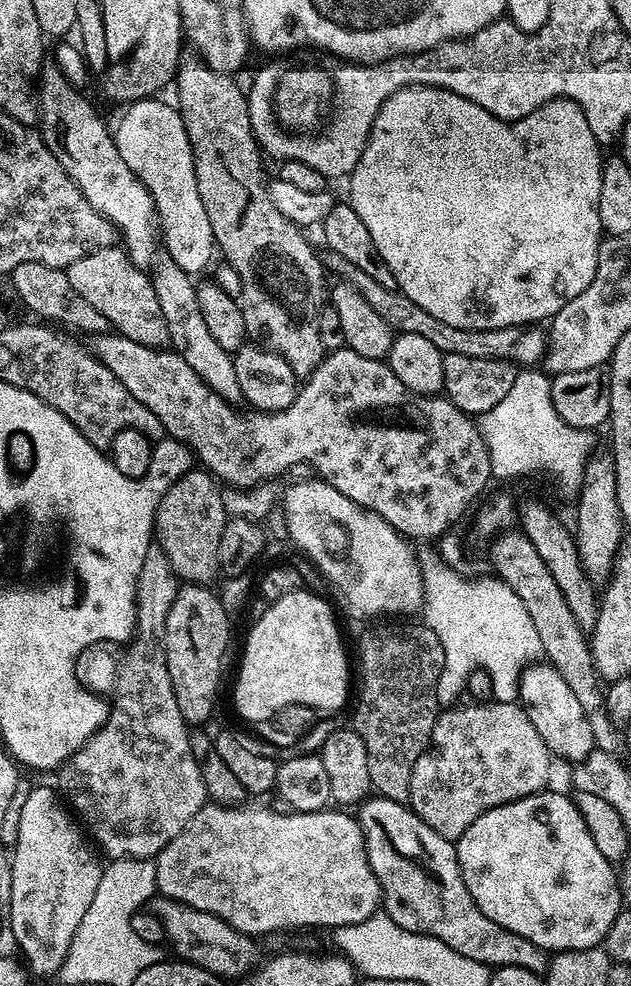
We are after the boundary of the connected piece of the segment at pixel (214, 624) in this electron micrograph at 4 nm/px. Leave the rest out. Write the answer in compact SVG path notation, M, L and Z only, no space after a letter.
M189 583L177 587L174 606L170 606L166 614L164 657L178 710L189 726L204 726L216 708L220 671L224 668L224 655L228 652L228 620L230 614L211 587Z

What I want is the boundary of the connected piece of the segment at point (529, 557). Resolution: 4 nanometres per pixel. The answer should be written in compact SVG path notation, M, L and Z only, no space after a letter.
M518 530L497 535L492 546L490 560L493 573L514 590L525 606L538 633L541 653L558 670L559 676L565 679L574 698L581 703L586 718L596 716L596 695L602 691L602 686L593 666L588 636L577 622L570 606L566 606L565 595L558 589L546 562L539 557L534 544Z

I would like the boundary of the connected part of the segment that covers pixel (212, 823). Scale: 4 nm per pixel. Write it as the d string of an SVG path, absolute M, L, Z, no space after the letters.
M205 802L186 822L186 826L173 840L162 849L154 858L156 862L156 887L161 897L169 900L178 900L181 904L190 906L194 910L202 910L214 914L225 920L230 926L234 926L239 932L249 934L263 934L265 932L279 932L291 930L290 928L325 928L331 930L341 928L347 924L357 924L366 918L370 918L381 907L380 883L374 874L374 870L368 861L364 835L360 829L359 819L355 815L347 816L347 811L325 810L322 812L293 812L285 811L285 816L275 812L272 808L244 808L245 806L229 806L215 802Z

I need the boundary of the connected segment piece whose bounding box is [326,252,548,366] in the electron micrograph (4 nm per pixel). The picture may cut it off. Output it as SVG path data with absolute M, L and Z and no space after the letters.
M327 253L326 268L329 273L337 272L341 281L353 284L364 295L366 302L370 302L370 306L374 306L374 310L386 321L386 326L392 328L393 333L418 334L421 338L427 338L433 346L438 346L438 350L444 354L466 354L468 358L494 358L508 360L517 366L536 366L543 361L548 350L548 337L543 327L519 324L498 330L462 330L462 326L449 326L439 318L434 318L434 314L426 314L422 306L410 302L410 298L406 298L406 294L396 288L378 286L370 274L358 270L338 254Z

